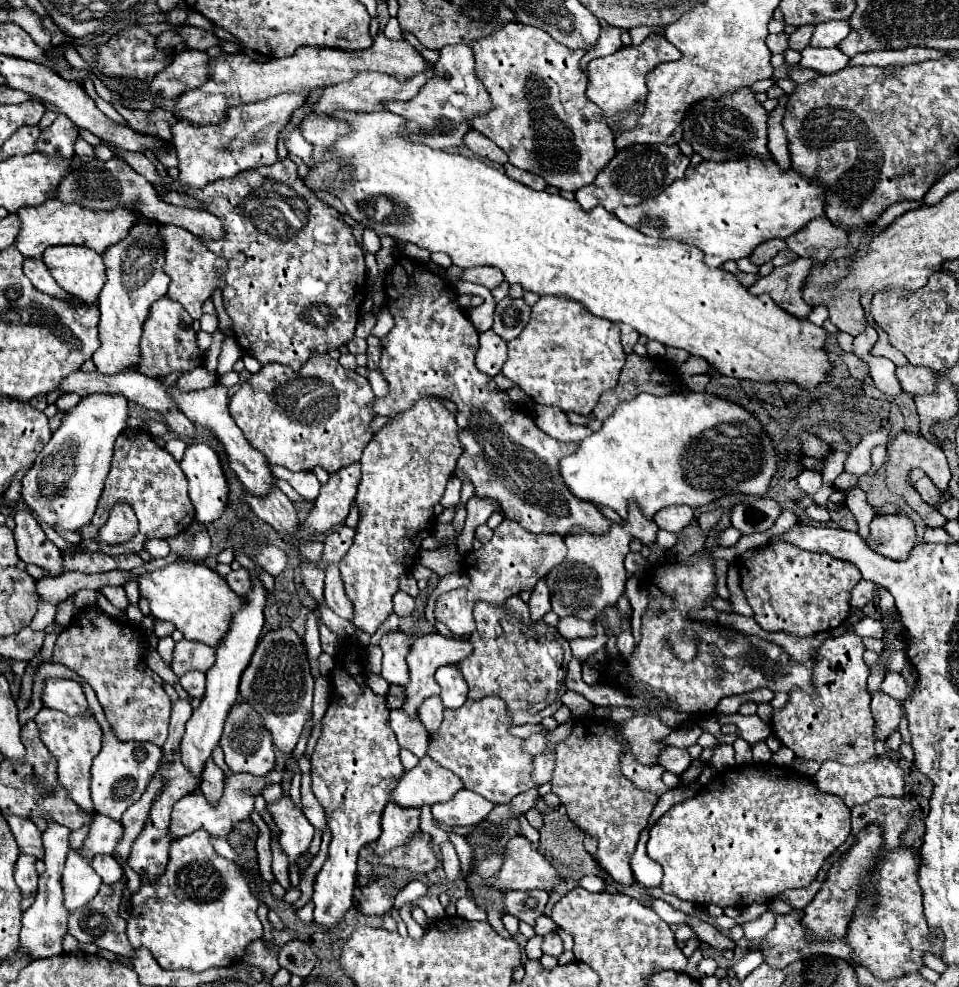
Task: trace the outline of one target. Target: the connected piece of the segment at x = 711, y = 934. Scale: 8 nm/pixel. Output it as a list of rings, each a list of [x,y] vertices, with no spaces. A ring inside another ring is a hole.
[[[686,915],[686,923],[694,929],[694,933],[700,937],[700,941],[716,947],[716,949],[734,949],[734,941],[728,939],[726,935],[722,935],[720,931],[716,931],[712,925],[704,923],[702,919],[694,917],[694,915]]]

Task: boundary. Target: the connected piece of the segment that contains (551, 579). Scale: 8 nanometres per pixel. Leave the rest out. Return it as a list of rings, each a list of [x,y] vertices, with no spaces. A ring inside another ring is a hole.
[[[630,503],[630,517],[624,525],[612,523],[610,533],[600,537],[586,535],[586,531],[572,531],[564,541],[568,547],[566,559],[548,573],[548,587],[552,595],[552,611],[558,617],[576,615],[580,619],[596,619],[596,615],[618,601],[624,593],[624,585],[628,581],[628,573],[624,569],[624,557],[628,553],[628,543],[632,537],[638,537],[642,544],[651,546],[656,541],[658,527],[654,521],[644,519],[642,511]]]

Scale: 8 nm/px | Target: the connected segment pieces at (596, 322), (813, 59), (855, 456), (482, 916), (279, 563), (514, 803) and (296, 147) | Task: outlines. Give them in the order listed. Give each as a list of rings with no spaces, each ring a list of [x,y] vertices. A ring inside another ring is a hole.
[[[540,297],[532,307],[526,329],[514,341],[508,341],[508,359],[502,373],[538,405],[552,405],[564,413],[576,411],[590,415],[598,397],[616,385],[624,359],[626,353],[620,345],[620,329],[616,323],[592,315],[576,301]]]
[[[806,47],[802,49],[802,67],[814,69],[820,75],[830,75],[836,73],[844,67],[848,67],[850,57],[846,57],[840,49],[816,49],[816,47]]]
[[[888,421],[876,434],[867,433],[861,442],[851,450],[845,462],[845,471],[856,476],[865,474],[871,467],[871,450],[878,445],[885,445],[889,439],[891,423]]]
[[[460,897],[456,901],[456,907],[458,907],[458,915],[468,919],[468,921],[488,921],[486,919],[486,911],[478,909],[472,897]]]
[[[268,545],[268,547],[262,547],[258,553],[256,553],[256,559],[258,563],[264,567],[264,571],[268,571],[270,575],[280,575],[284,569],[286,569],[286,553],[274,545]]]
[[[530,789],[530,791],[522,793],[522,795],[516,795],[516,797],[510,801],[510,811],[512,811],[512,815],[522,815],[522,813],[530,811],[530,809],[534,807],[536,799],[538,799],[538,791],[536,791],[536,789]]]
[[[296,123],[294,129],[290,131],[290,137],[284,139],[284,145],[286,145],[286,149],[288,149],[292,155],[300,157],[308,167],[316,167],[316,163],[314,163],[314,159],[312,159],[314,145],[312,145],[312,143],[306,143],[306,139],[302,137],[302,131],[300,131],[300,125],[298,125],[298,123]]]

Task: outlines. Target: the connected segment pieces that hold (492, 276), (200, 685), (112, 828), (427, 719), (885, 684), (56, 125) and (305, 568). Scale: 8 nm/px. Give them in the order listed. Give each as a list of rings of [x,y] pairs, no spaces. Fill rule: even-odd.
[[[472,267],[472,269],[464,269],[460,277],[464,281],[478,283],[478,285],[484,285],[488,289],[494,289],[494,287],[498,287],[504,281],[502,271],[498,271],[496,267]]]
[[[188,671],[180,677],[180,685],[184,687],[184,691],[194,697],[194,699],[202,699],[204,697],[204,685],[206,685],[206,677],[202,671]]]
[[[96,813],[90,825],[90,835],[84,841],[84,845],[92,847],[92,856],[108,851],[113,855],[120,837],[122,837],[122,825],[106,815]]]
[[[434,695],[422,703],[422,707],[418,709],[418,717],[428,733],[438,731],[438,725],[442,725],[442,713],[444,713],[444,707],[442,707],[442,701],[438,695]]]
[[[894,671],[886,673],[880,689],[886,691],[886,693],[890,693],[890,695],[892,695],[894,699],[898,699],[898,701],[902,701],[902,699],[908,695],[908,687],[906,687],[904,677],[902,677],[900,673],[894,673]]]
[[[60,113],[48,129],[40,131],[36,151],[46,155],[46,157],[72,159],[76,135],[78,135],[78,127],[66,115]]]
[[[302,565],[302,579],[308,593],[320,603],[324,601],[324,571],[314,565]]]

